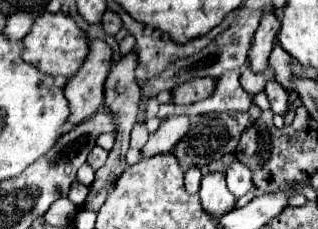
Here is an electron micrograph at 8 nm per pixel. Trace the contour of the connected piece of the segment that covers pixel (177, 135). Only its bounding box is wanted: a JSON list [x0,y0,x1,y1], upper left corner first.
[143,116,191,158]

